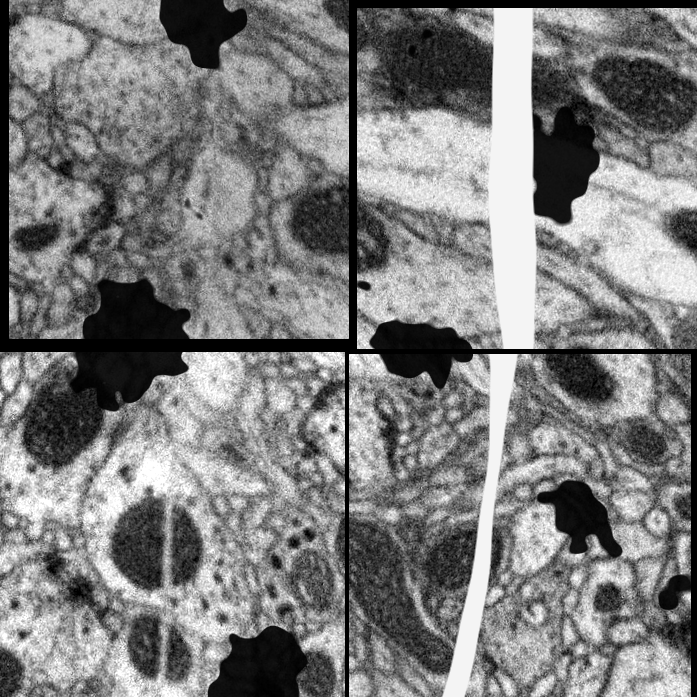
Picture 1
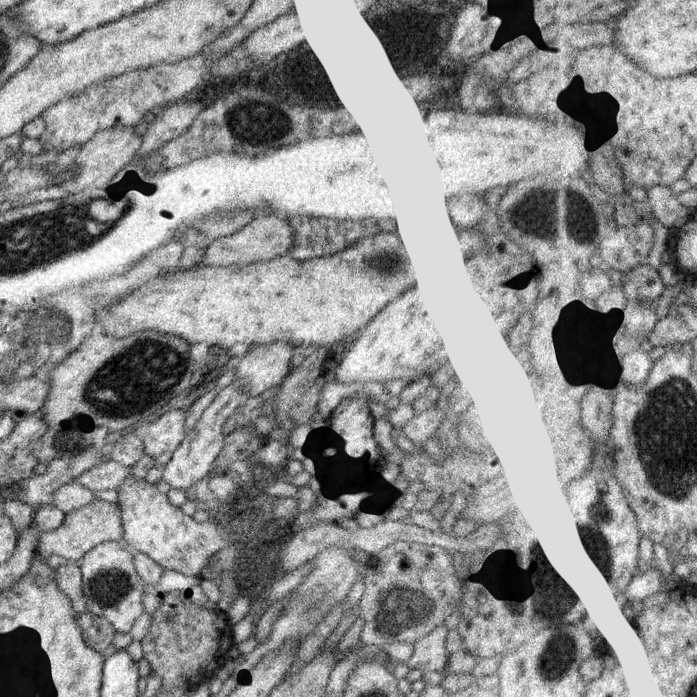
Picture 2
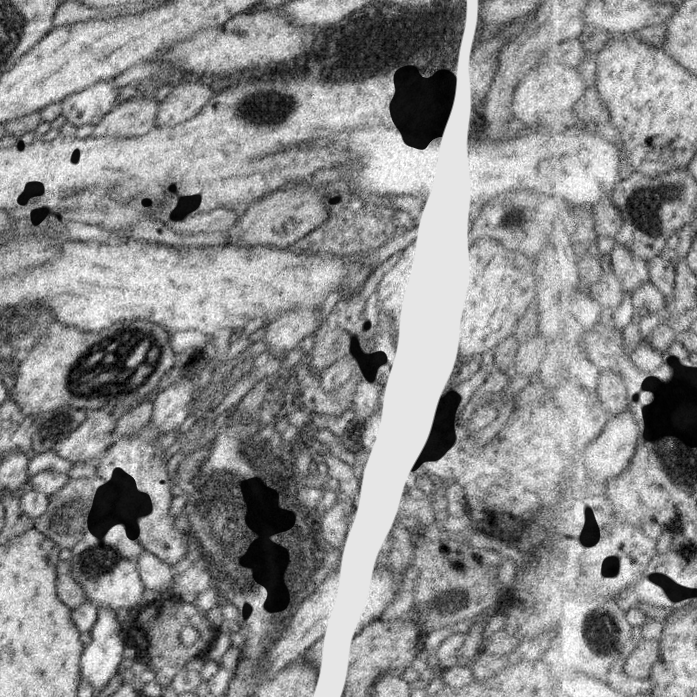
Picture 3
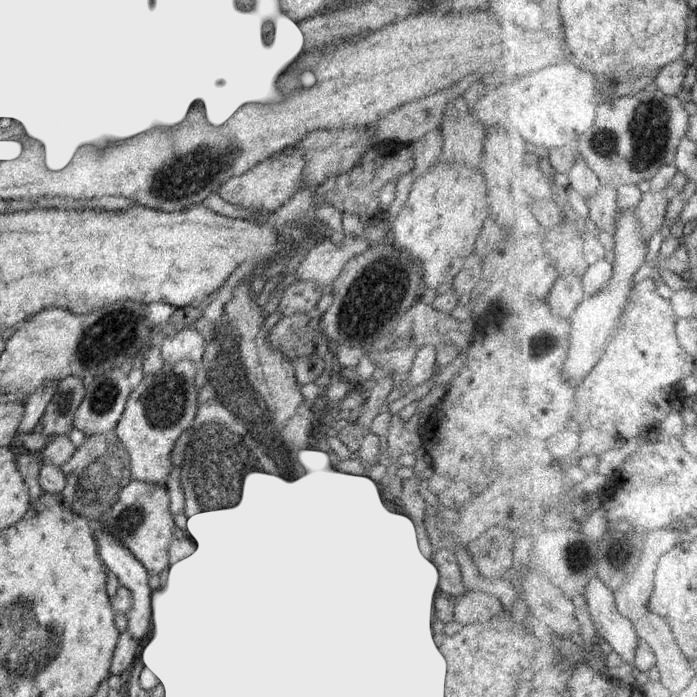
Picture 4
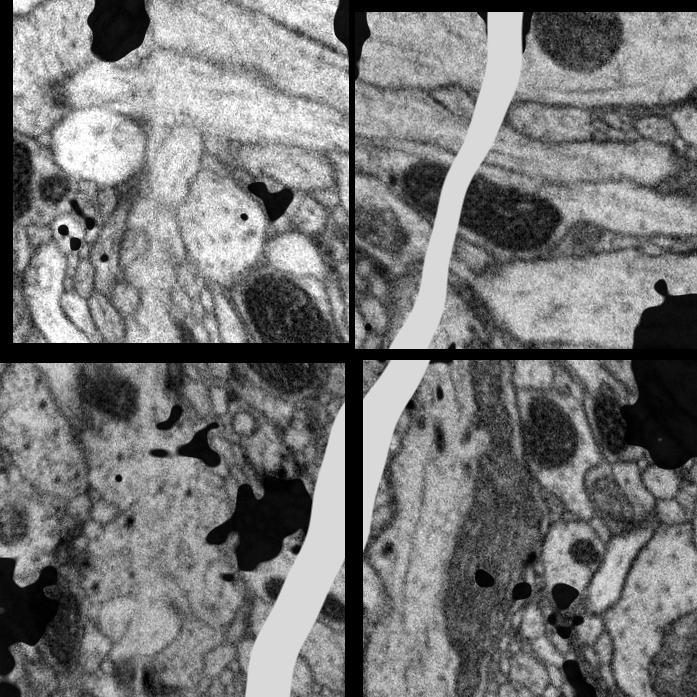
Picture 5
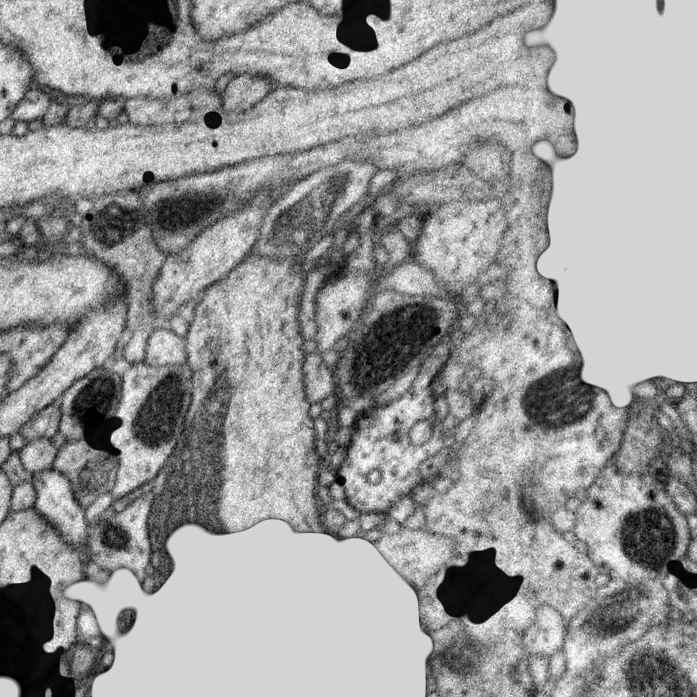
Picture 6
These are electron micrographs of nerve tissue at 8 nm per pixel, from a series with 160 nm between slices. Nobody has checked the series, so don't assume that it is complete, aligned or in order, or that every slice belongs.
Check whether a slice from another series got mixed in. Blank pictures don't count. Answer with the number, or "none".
none

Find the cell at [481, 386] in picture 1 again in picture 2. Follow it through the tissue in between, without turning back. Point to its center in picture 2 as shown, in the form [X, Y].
[265, 366]

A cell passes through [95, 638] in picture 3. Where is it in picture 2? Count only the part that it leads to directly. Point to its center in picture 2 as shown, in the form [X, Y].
[119, 686]

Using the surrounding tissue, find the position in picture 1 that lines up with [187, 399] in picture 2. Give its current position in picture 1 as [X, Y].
[540, 393]

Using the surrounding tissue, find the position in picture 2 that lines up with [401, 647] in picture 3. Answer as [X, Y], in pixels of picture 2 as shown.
[373, 650]

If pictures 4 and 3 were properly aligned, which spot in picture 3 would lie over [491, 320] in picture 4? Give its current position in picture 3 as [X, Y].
[540, 378]

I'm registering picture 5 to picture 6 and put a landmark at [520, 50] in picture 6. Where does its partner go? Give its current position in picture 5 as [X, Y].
[167, 14]

